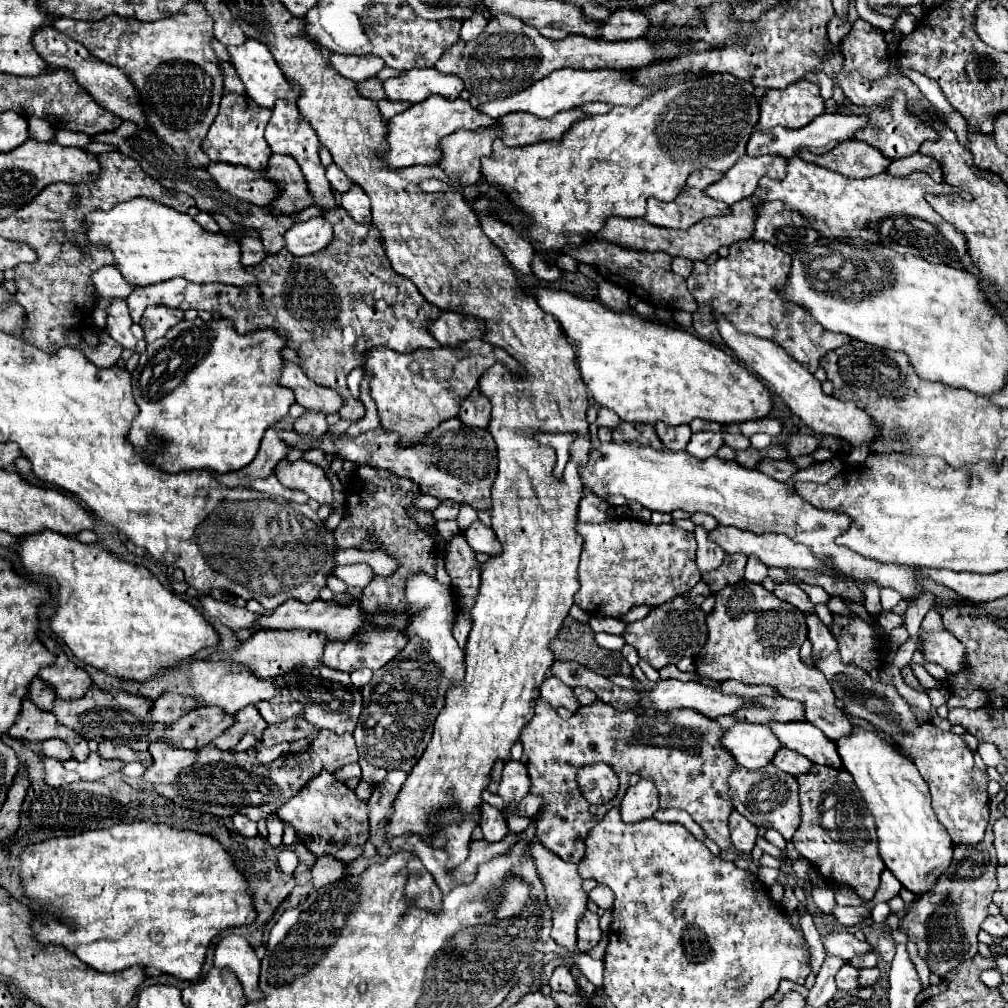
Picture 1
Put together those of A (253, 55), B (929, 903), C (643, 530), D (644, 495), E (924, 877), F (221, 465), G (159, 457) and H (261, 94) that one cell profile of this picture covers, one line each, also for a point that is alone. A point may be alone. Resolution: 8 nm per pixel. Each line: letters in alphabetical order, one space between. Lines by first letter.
A H
B
C
D
E
F G

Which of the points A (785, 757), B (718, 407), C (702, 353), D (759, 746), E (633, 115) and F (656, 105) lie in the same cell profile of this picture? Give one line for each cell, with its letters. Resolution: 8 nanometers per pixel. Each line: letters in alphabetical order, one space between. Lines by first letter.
A
B C
D
E F

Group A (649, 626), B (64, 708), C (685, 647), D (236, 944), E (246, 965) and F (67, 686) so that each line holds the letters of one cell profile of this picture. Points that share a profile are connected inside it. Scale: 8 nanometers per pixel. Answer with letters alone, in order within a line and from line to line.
A C
B
D E
F

